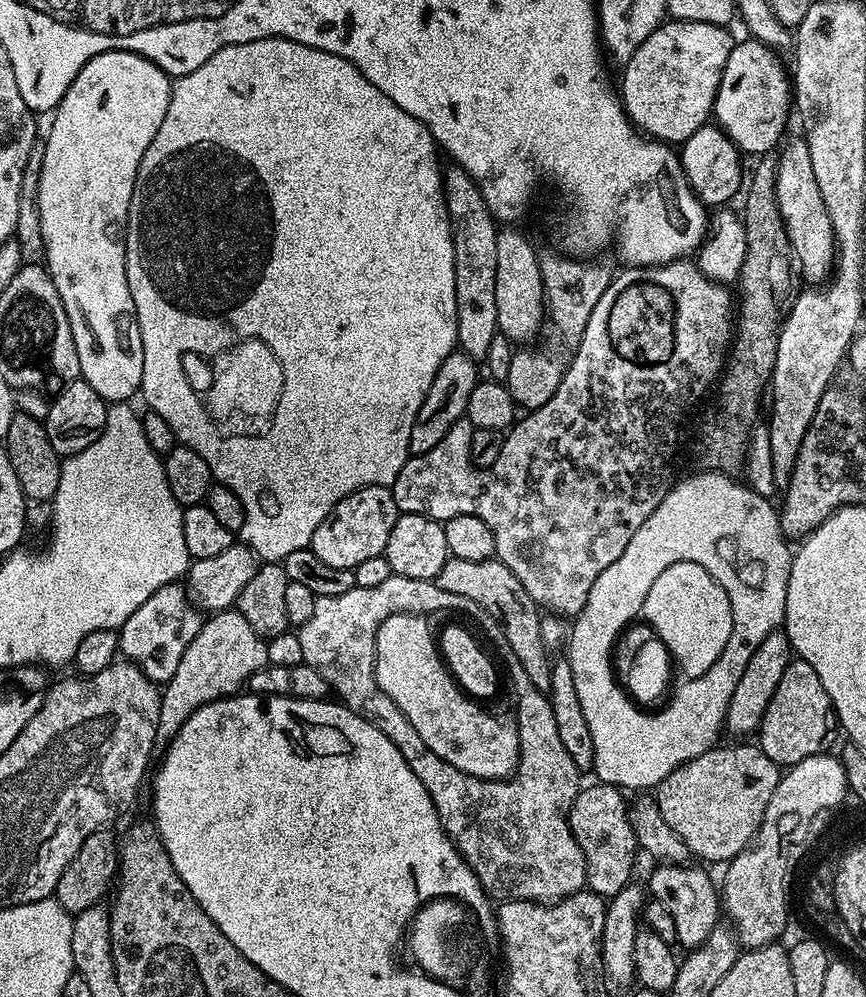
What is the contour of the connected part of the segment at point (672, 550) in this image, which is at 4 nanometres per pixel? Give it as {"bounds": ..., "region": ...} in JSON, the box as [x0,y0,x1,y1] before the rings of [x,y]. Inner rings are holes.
{"bounds":[566,471,794,790],"region":[[[703,471],[697,476],[688,476],[685,480],[680,478],[673,483],[666,498],[662,498],[658,510],[654,510],[654,514],[650,514],[650,518],[638,526],[634,538],[630,538],[626,550],[622,550],[622,555],[615,562],[610,562],[602,574],[598,574],[594,586],[590,586],[586,606],[582,606],[580,613],[571,621],[566,636],[566,658],[574,674],[574,691],[578,694],[582,714],[586,714],[586,726],[590,726],[590,734],[594,738],[592,768],[596,772],[595,779],[621,790],[655,790],[671,772],[678,770],[678,766],[717,747],[719,740],[716,739],[720,732],[725,731],[724,719],[730,698],[734,698],[734,686],[738,686],[738,678],[742,678],[742,670],[746,670],[750,654],[758,650],[766,634],[777,631],[784,622],[786,586],[794,552],[780,528],[777,505],[775,508],[769,497],[758,495],[747,483],[740,481],[739,484],[739,479],[725,476],[722,472]],[[678,562],[696,562],[717,580],[730,600],[733,625],[726,648],[710,670],[700,677],[685,679],[684,685],[677,692],[675,689],[659,710],[645,710],[629,700],[627,692],[620,687],[614,671],[614,649],[621,632],[641,615],[646,594],[654,580],[668,566]]]}

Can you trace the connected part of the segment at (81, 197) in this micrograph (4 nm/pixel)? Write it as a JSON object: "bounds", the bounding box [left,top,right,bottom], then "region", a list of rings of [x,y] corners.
{"bounds":[37,52,172,402],"region":[[[103,52],[103,53],[102,53],[102,54],[98,54],[98,55],[97,55],[97,56],[95,56],[95,58],[93,58],[93,60],[91,60],[91,61],[90,61],[90,62],[86,62],[86,66],[82,66],[82,70],[81,70],[81,71],[80,71],[80,73],[79,73],[79,74],[78,74],[78,78],[74,78],[74,82],[73,82],[73,83],[72,83],[72,85],[70,85],[70,86],[69,86],[69,87],[68,87],[68,89],[67,89],[67,90],[66,90],[66,94],[65,94],[65,95],[64,95],[64,96],[63,96],[63,97],[62,97],[62,98],[61,98],[61,99],[60,99],[60,105],[58,105],[58,106],[57,106],[57,107],[56,107],[56,109],[54,109],[54,111],[53,111],[53,112],[52,112],[52,113],[51,113],[51,116],[50,116],[50,119],[52,119],[52,125],[50,125],[50,126],[49,126],[49,128],[48,128],[48,136],[47,136],[47,135],[46,135],[46,139],[45,139],[45,140],[44,140],[44,144],[45,144],[45,158],[44,158],[44,159],[43,159],[43,161],[42,161],[42,170],[41,170],[41,182],[40,182],[40,185],[39,185],[39,186],[38,186],[38,198],[37,198],[37,206],[38,206],[38,210],[39,210],[39,211],[40,211],[40,216],[41,216],[41,234],[42,234],[42,238],[43,238],[43,239],[44,239],[44,260],[45,260],[45,261],[46,261],[46,267],[47,267],[47,269],[48,269],[48,273],[49,273],[49,274],[50,274],[50,278],[51,278],[51,279],[52,279],[52,281],[53,281],[53,282],[54,282],[54,286],[55,286],[55,287],[56,287],[56,289],[57,289],[57,290],[58,290],[58,298],[62,298],[62,306],[63,306],[63,307],[64,307],[64,309],[65,309],[65,310],[66,310],[66,318],[67,318],[67,319],[68,319],[68,321],[69,321],[69,322],[70,322],[70,330],[71,330],[71,331],[72,331],[72,333],[73,333],[73,334],[74,334],[74,350],[78,350],[78,366],[79,366],[79,367],[80,367],[80,375],[81,375],[81,377],[82,377],[82,379],[83,379],[83,380],[84,380],[84,381],[85,381],[85,382],[86,382],[86,383],[87,383],[87,384],[89,384],[89,386],[91,386],[91,388],[92,388],[92,389],[93,389],[93,390],[95,390],[95,391],[96,391],[96,393],[97,393],[97,394],[98,394],[98,395],[99,395],[99,396],[100,396],[100,397],[102,397],[102,399],[103,399],[103,400],[104,400],[104,401],[106,401],[106,402],[128,402],[128,401],[131,401],[131,400],[132,400],[132,399],[133,399],[133,398],[132,398],[132,397],[131,397],[131,396],[132,396],[132,395],[134,395],[134,394],[135,394],[135,395],[137,395],[137,393],[139,393],[139,392],[140,392],[140,383],[141,383],[141,382],[142,382],[142,334],[141,334],[141,333],[140,333],[140,331],[139,331],[139,330],[138,330],[138,318],[137,318],[137,317],[136,317],[136,311],[135,311],[135,310],[134,310],[134,298],[130,298],[130,286],[129,286],[129,285],[128,285],[128,279],[127,279],[127,278],[126,278],[126,254],[125,254],[125,253],[124,253],[124,237],[125,237],[125,235],[126,235],[126,229],[127,229],[127,226],[128,226],[128,211],[129,211],[129,210],[130,210],[130,198],[131,198],[131,197],[132,197],[132,195],[133,195],[133,194],[134,194],[134,186],[135,186],[135,185],[136,185],[136,175],[137,175],[137,174],[138,174],[138,166],[139,166],[139,165],[140,165],[140,163],[141,163],[141,162],[142,162],[142,154],[146,154],[146,146],[150,146],[150,142],[154,142],[154,134],[158,134],[158,126],[162,126],[162,118],[166,118],[166,110],[167,110],[167,109],[168,109],[168,107],[169,107],[169,106],[170,106],[170,94],[171,94],[171,93],[172,93],[172,80],[171,80],[171,79],[170,79],[170,77],[169,77],[169,75],[168,75],[168,73],[166,73],[166,72],[164,72],[164,71],[162,71],[162,69],[160,69],[160,68],[159,68],[159,67],[158,67],[158,65],[157,65],[157,64],[155,64],[155,63],[154,63],[154,62],[150,62],[150,61],[149,61],[149,60],[147,60],[147,58],[145,58],[145,56],[140,56],[140,55],[139,55],[139,54],[137,54],[137,53],[136,53],[136,52]]]}

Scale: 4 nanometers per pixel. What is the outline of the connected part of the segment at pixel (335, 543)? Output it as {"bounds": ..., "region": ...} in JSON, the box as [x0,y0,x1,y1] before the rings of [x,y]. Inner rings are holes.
{"bounds":[310,484,397,569],"region":[[[375,484],[359,488],[354,494],[342,498],[342,502],[338,502],[334,510],[322,518],[322,526],[314,530],[310,551],[318,554],[318,558],[322,558],[322,562],[327,562],[329,566],[354,569],[358,562],[383,556],[397,515],[391,487]]]}

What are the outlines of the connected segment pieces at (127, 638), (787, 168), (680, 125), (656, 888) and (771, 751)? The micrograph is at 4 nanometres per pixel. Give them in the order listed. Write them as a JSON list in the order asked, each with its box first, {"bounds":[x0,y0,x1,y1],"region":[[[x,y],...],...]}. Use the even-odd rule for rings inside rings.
[{"bounds":[119,582,205,686],"region":[[[177,582],[162,586],[126,622],[120,629],[119,655],[125,661],[131,662],[140,668],[150,678],[152,683],[163,686],[170,678],[174,678],[174,670],[178,670],[178,662],[182,662],[182,654],[186,654],[186,646],[194,642],[194,634],[205,622],[201,609],[194,606],[190,593],[183,583]]]},{"bounds":[774,131,836,286],"region":[[[795,131],[785,137],[779,149],[780,157],[774,163],[776,205],[788,235],[791,255],[798,261],[799,275],[801,272],[809,280],[809,285],[819,286],[831,277],[832,269],[836,266],[836,235],[834,226],[830,226],[826,202],[822,202],[822,194],[814,178],[814,162],[810,162],[809,144],[801,131]]]},{"bounds":[618,19,734,146],"region":[[[669,19],[636,50],[633,56],[623,65],[624,77],[618,80],[618,95],[624,101],[624,113],[635,128],[645,136],[673,146],[683,145],[700,128],[709,123],[716,107],[716,91],[722,82],[722,70],[726,70],[726,58],[730,58],[734,37],[722,24],[710,22],[686,22]]]},{"bounds":[646,864,722,950],"region":[[[660,864],[646,880],[647,891],[657,904],[666,906],[674,918],[676,944],[684,950],[697,948],[722,920],[722,905],[717,885],[700,868],[688,864]]]},{"bounds":[758,658,832,766],"region":[[[796,658],[786,666],[786,674],[782,674],[782,682],[778,682],[778,690],[774,690],[774,698],[770,698],[766,714],[762,714],[758,747],[775,764],[791,766],[802,762],[802,758],[821,755],[827,749],[824,747],[832,736],[831,723],[826,686],[822,686],[810,662]]]}]

